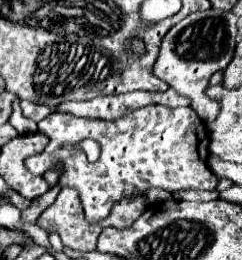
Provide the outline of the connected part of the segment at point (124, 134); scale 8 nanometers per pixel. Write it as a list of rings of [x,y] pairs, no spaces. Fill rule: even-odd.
[[[148,105],[128,111],[114,121],[84,119],[72,113],[52,111],[38,123],[38,129],[50,137],[50,143],[42,153],[32,157],[32,163],[24,165],[34,175],[44,175],[48,169],[62,163],[60,185],[72,187],[80,193],[88,223],[102,221],[114,203],[130,197],[144,197],[152,187],[162,187],[164,191],[176,193],[186,189],[212,191],[218,185],[218,177],[206,163],[208,131],[192,107],[170,109],[164,105]],[[82,139],[94,139],[100,143],[100,159],[96,163],[88,163],[82,151],[60,149],[62,143],[78,143]]]

